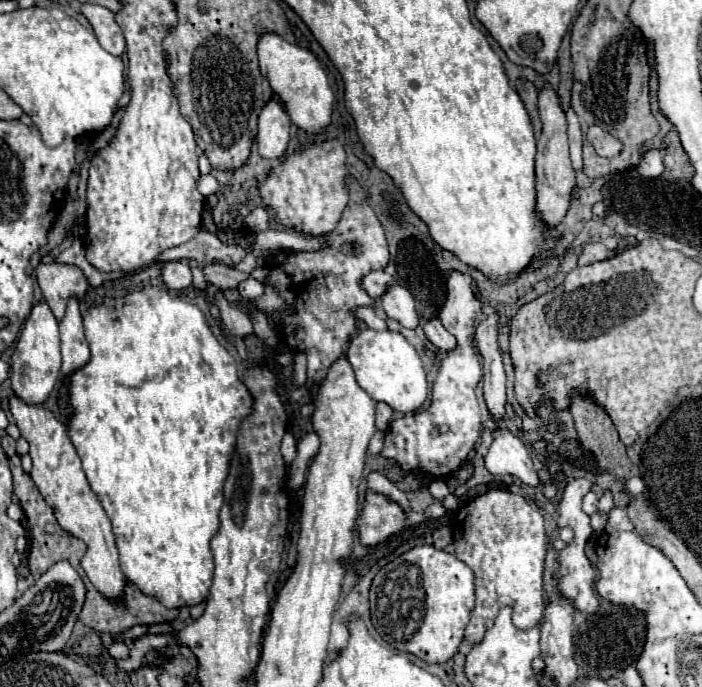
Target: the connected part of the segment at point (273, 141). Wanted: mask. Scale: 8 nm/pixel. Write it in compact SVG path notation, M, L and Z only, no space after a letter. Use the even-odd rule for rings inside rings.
M274 99L258 115L258 153L264 159L278 159L286 153L290 141L290 117Z

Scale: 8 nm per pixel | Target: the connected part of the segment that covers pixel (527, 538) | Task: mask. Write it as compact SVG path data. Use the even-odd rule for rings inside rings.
M492 489L480 497L476 497L472 503L468 503L464 509L458 511L454 521L454 547L456 557L464 561L476 577L476 605L470 615L470 623L466 627L466 641L478 643L486 629L492 627L496 613L500 607L510 605L514 609L512 621L518 629L530 629L540 623L544 613L544 559L546 559L546 527L544 517L540 515L540 509L536 505L530 505L524 497L504 491L504 489Z

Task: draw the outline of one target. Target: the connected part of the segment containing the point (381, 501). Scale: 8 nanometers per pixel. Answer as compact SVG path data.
M368 493L362 515L358 517L360 541L376 545L406 527L406 513L386 495Z

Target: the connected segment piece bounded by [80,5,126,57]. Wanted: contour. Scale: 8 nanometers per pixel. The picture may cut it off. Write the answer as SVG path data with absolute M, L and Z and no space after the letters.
M82 5L80 13L90 21L100 45L112 55L122 55L126 51L126 43L122 37L122 29L114 21L114 13L102 5Z

